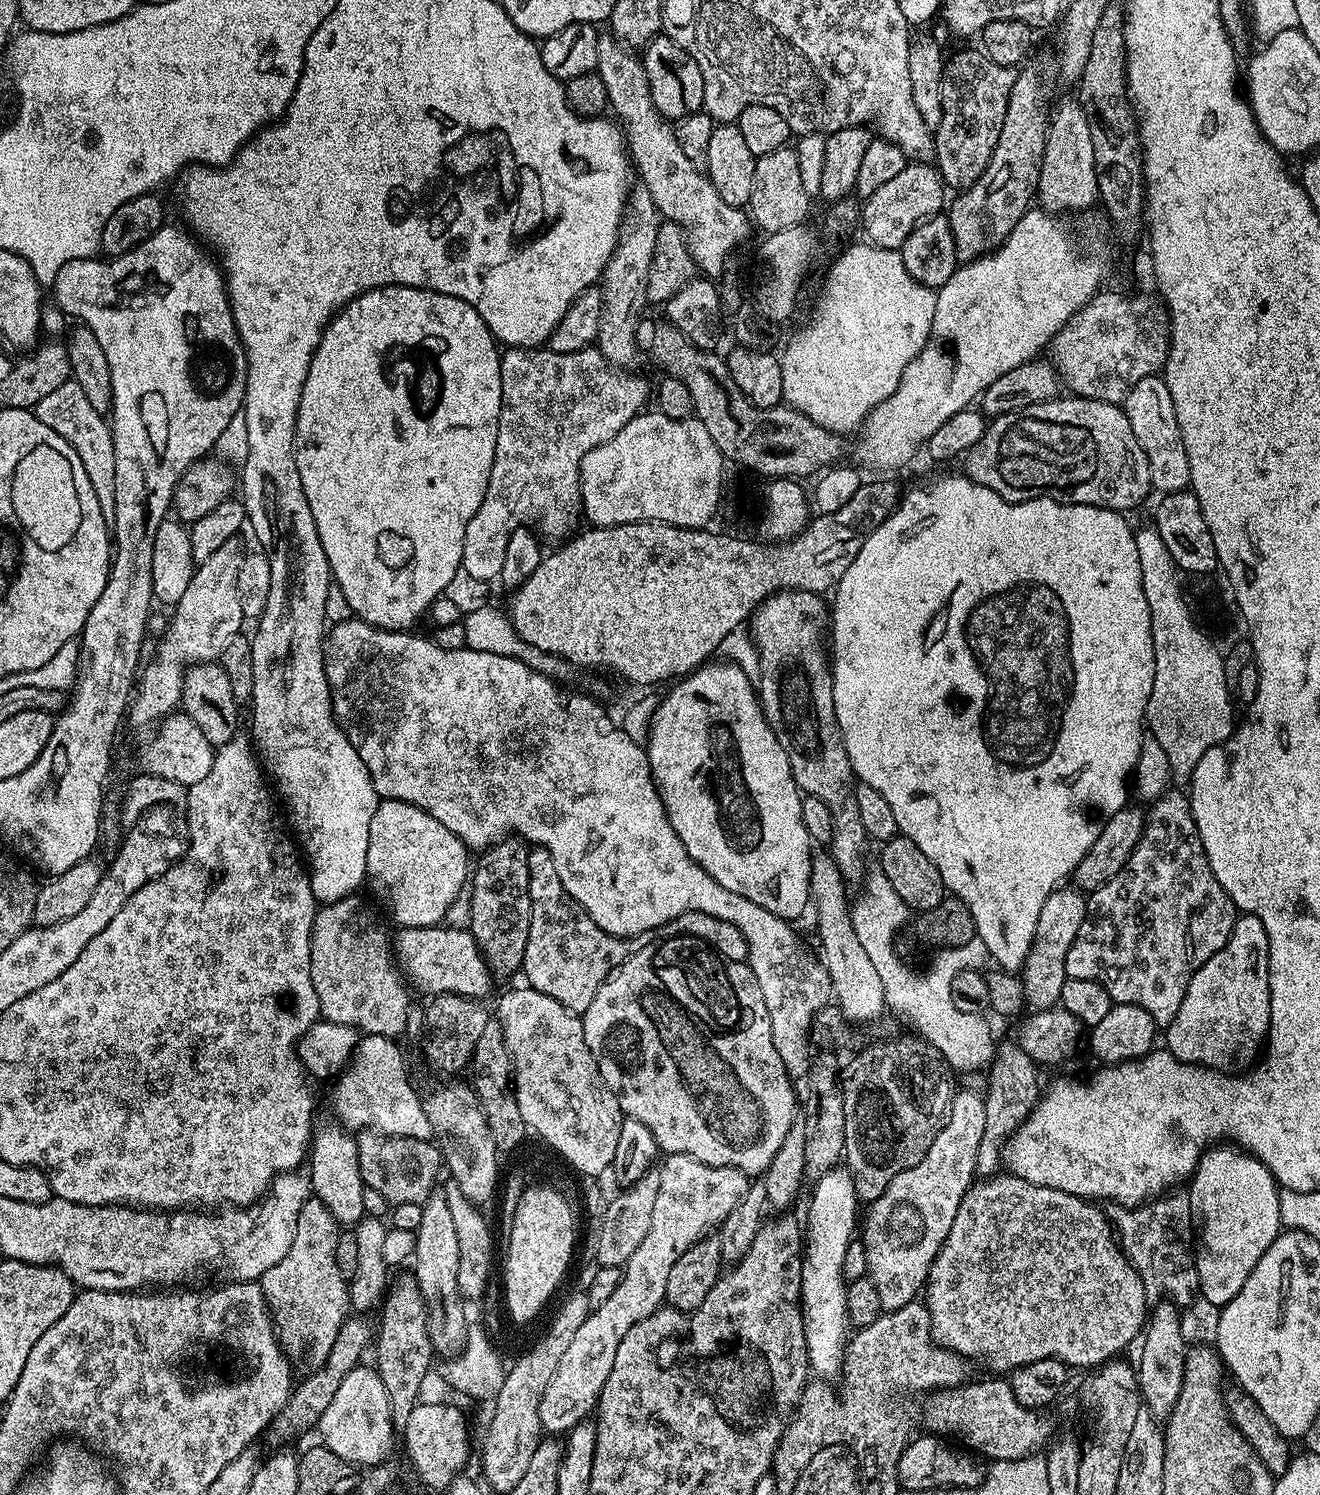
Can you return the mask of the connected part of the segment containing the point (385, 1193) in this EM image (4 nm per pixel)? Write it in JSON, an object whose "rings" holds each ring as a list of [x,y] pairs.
{"rings":[[[364,1130],[356,1136],[358,1166],[364,1179],[364,1187],[378,1190],[389,1205],[425,1204],[428,1195],[437,1187],[436,1179],[442,1176],[442,1152],[432,1140],[419,1140],[413,1136],[386,1136],[383,1132]]]}

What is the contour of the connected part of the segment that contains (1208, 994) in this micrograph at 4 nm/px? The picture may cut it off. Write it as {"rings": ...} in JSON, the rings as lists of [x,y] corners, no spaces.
{"rings":[[[1240,914],[1226,946],[1190,978],[1182,1006],[1166,1026],[1166,1048],[1187,1064],[1200,1064],[1221,1074],[1244,1074],[1257,1063],[1271,1022],[1266,926],[1257,916]]]}

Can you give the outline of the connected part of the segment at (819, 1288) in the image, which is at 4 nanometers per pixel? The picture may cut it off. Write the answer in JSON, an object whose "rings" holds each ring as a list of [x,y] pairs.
{"rings":[[[837,1166],[817,1179],[808,1204],[806,1243],[802,1248],[802,1290],[800,1306],[804,1314],[804,1333],[808,1347],[808,1362],[813,1373],[820,1376],[836,1375],[844,1366],[844,1349],[850,1339],[848,1319],[848,1284],[845,1283],[843,1263],[846,1250],[854,1243],[858,1232],[856,1191],[847,1168]]]}

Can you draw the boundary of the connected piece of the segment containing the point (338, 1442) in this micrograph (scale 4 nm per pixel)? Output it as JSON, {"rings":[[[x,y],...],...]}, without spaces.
{"rings":[[[357,1366],[342,1378],[342,1386],[338,1386],[330,1406],[326,1406],[326,1414],[322,1414],[318,1425],[318,1433],[323,1447],[329,1448],[338,1458],[357,1466],[375,1466],[385,1463],[392,1452],[392,1403],[388,1397],[386,1386],[382,1386],[382,1378],[375,1367]]]}

